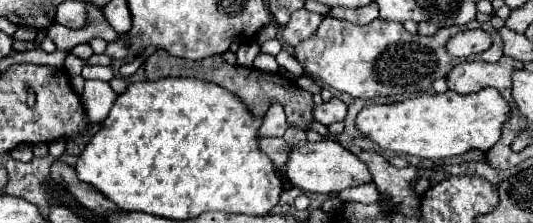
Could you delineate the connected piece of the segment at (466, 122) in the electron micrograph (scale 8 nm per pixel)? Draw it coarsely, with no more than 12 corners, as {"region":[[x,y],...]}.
{"region":[[423,93],[369,105],[355,127],[379,149],[447,159],[489,151],[507,101]]}

